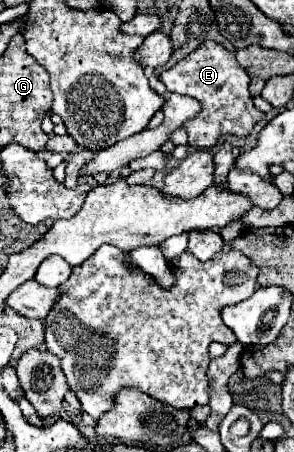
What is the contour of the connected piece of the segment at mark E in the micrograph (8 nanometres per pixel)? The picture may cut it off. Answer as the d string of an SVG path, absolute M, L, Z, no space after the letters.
M206 40L200 48L196 48L192 54L188 54L184 60L180 60L176 66L160 74L160 80L166 84L170 92L186 94L202 104L202 112L188 120L184 124L188 132L188 144L200 150L212 148L220 136L224 134L236 134L246 136L250 134L252 126L264 116L260 110L254 108L252 96L250 96L250 76L246 70L236 62L234 54L228 52L222 44Z

